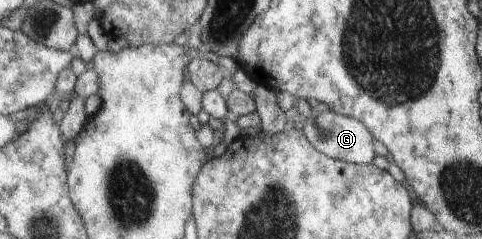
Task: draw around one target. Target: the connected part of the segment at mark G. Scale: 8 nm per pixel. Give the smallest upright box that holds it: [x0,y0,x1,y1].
[303,111,376,165]

